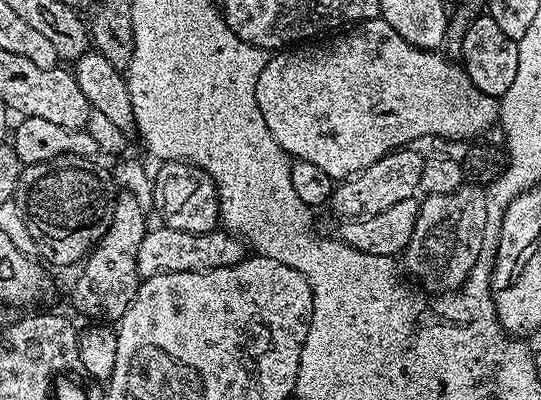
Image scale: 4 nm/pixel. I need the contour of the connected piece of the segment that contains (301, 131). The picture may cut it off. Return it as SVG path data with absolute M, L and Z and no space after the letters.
M380 17L366 19L324 41L309 41L270 54L259 81L255 81L255 101L267 129L271 129L271 137L282 149L294 160L311 161L335 181L375 165L384 155L416 144L416 139L438 135L441 139L469 141L484 136L484 131L499 119L498 100L475 89L464 66L436 50L413 47Z

